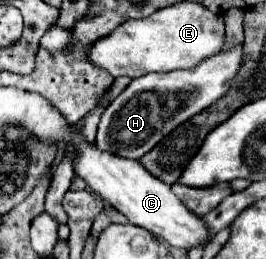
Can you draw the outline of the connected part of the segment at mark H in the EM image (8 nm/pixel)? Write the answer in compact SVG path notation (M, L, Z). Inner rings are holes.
M242 45L224 49L220 55L208 57L194 69L186 71L168 71L168 73L150 73L134 79L104 111L96 135L96 145L100 151L108 151L118 157L140 161L162 137L166 137L180 123L188 121L192 115L200 113L204 107L220 99L236 71L240 69Z

